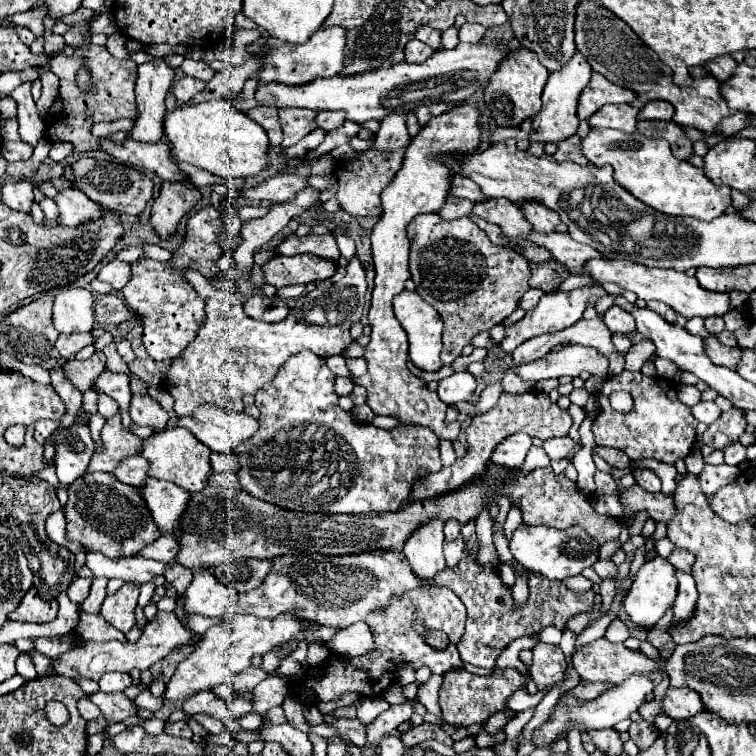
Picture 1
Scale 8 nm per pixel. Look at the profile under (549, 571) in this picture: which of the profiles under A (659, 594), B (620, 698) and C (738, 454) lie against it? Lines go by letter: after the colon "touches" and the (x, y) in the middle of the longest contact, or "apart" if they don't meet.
A: apart
B: apart
C: apart

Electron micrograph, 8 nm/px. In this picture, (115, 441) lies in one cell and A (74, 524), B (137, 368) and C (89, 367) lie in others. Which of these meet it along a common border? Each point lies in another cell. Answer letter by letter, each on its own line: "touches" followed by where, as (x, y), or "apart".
A: touches (98, 471)
B: apart
C: apart

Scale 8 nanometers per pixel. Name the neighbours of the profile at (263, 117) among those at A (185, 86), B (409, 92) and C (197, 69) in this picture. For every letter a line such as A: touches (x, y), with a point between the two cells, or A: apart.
A: apart
B: touches (268, 106)
C: apart

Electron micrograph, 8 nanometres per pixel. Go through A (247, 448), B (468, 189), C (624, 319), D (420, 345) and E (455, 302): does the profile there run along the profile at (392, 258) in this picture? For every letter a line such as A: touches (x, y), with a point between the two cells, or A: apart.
A: touches (421, 427)
B: touches (451, 184)
C: apart
D: touches (400, 323)
E: touches (410, 239)

